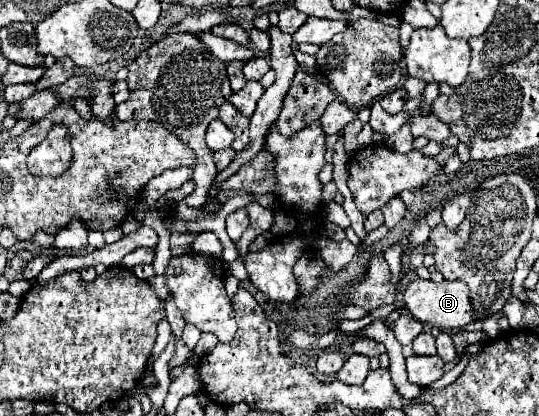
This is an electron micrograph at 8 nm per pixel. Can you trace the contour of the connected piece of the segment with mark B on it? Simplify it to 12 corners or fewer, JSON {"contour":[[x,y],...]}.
{"contour":[[415,279],[403,293],[409,313],[439,329],[475,321],[463,281]]}

